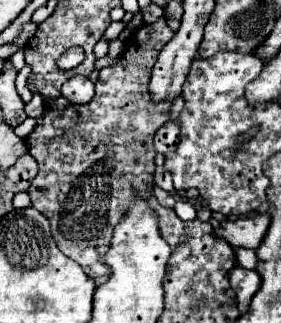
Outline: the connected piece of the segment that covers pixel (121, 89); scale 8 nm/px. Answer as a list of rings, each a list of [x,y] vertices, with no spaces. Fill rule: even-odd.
[[[161,16],[153,24],[143,24],[133,32],[135,44],[125,44],[125,52],[117,58],[117,64],[103,68],[97,80],[97,92],[91,102],[81,106],[71,106],[65,114],[65,120],[59,118],[53,110],[47,110],[43,122],[35,126],[35,130],[25,138],[29,154],[39,164],[39,174],[33,178],[27,194],[31,196],[31,204],[43,212],[51,222],[51,234],[59,246],[59,250],[79,262],[83,270],[99,284],[103,284],[111,270],[105,264],[103,256],[109,250],[113,226],[123,218],[127,208],[131,206],[137,194],[145,198],[153,192],[153,172],[155,172],[155,148],[153,136],[155,132],[169,120],[171,100],[155,102],[149,94],[149,78],[155,58],[159,50],[173,38],[173,30],[167,26],[167,20]]]

